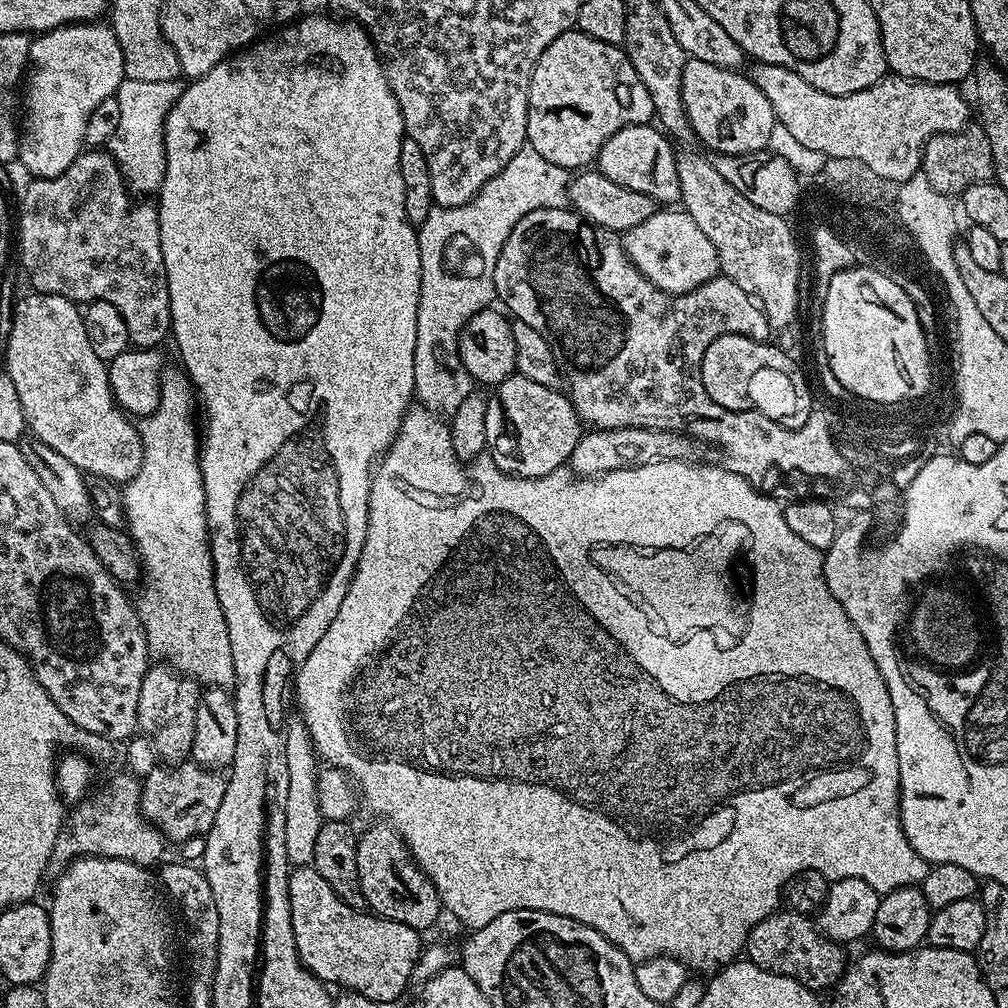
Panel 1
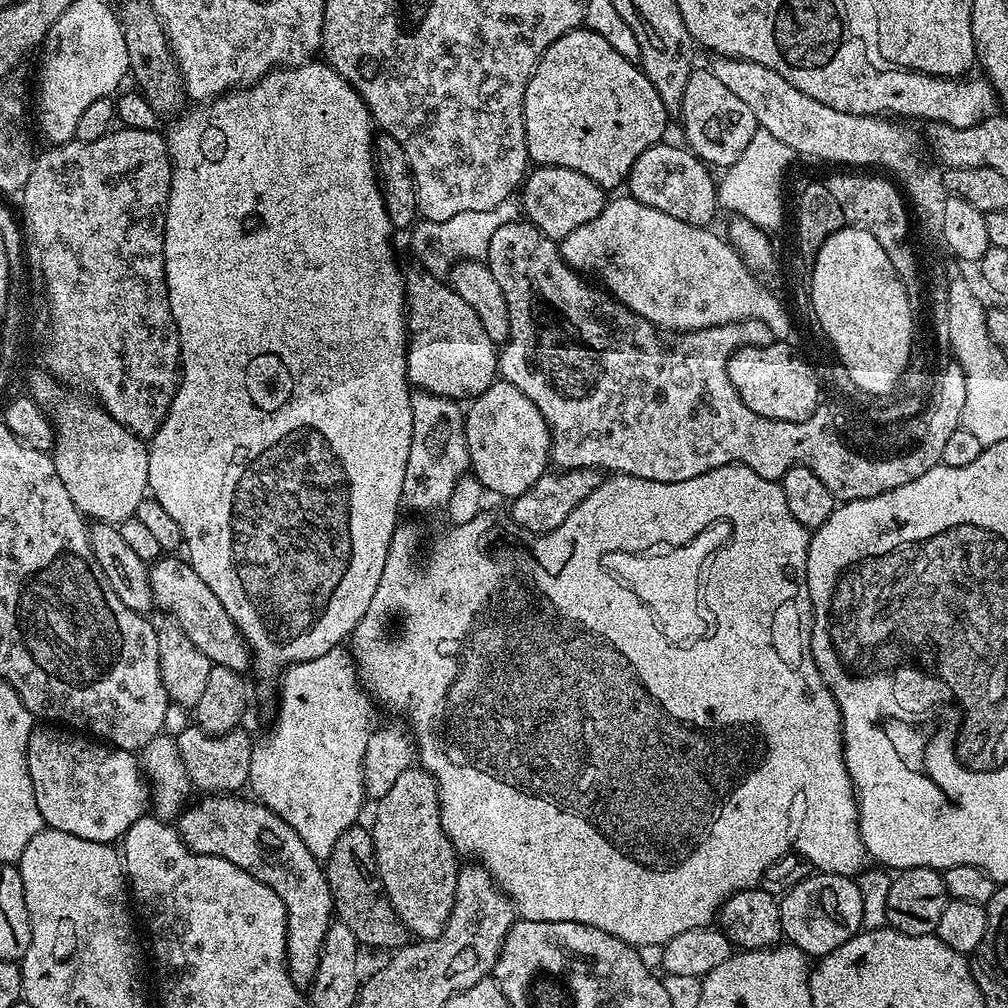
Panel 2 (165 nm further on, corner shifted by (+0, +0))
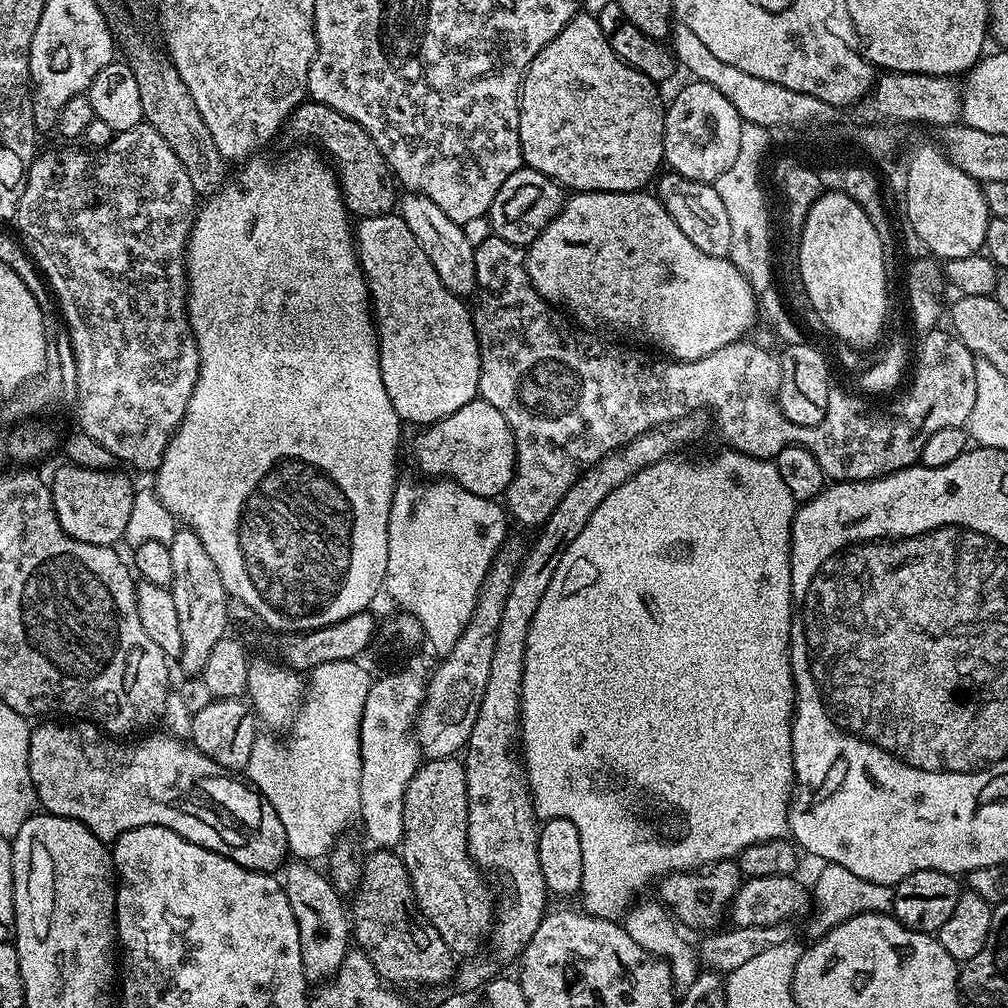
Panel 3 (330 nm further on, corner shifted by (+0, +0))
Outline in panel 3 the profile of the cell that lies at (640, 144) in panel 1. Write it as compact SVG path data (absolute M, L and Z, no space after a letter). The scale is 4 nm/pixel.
M668 170L655 181L654 192L670 218L678 222L682 234L686 234L686 238L690 238L690 242L694 242L698 250L711 256L729 255L730 218L726 214L726 205L722 203L722 198L718 198L715 183L682 178L682 174Z

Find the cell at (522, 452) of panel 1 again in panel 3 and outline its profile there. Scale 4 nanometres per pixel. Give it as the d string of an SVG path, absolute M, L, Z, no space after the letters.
M479 398L466 402L462 410L454 410L454 414L427 425L421 432L424 433L416 440L416 462L427 473L427 477L447 478L479 496L496 498L499 492L500 495L507 493L516 469L516 443L510 422L506 422L506 418L502 418L502 414L490 406L490 402Z

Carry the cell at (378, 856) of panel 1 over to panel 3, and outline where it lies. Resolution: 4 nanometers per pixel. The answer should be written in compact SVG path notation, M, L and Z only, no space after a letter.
M425 759L414 774L404 795L403 848L402 859L408 871L420 913L436 927L438 934L442 934L442 942L446 942L446 946L457 957L468 958L479 953L476 951L479 950L484 935L487 932L489 935L494 924L494 892L485 873L477 868L472 855L468 853L468 790L464 766L459 759Z

